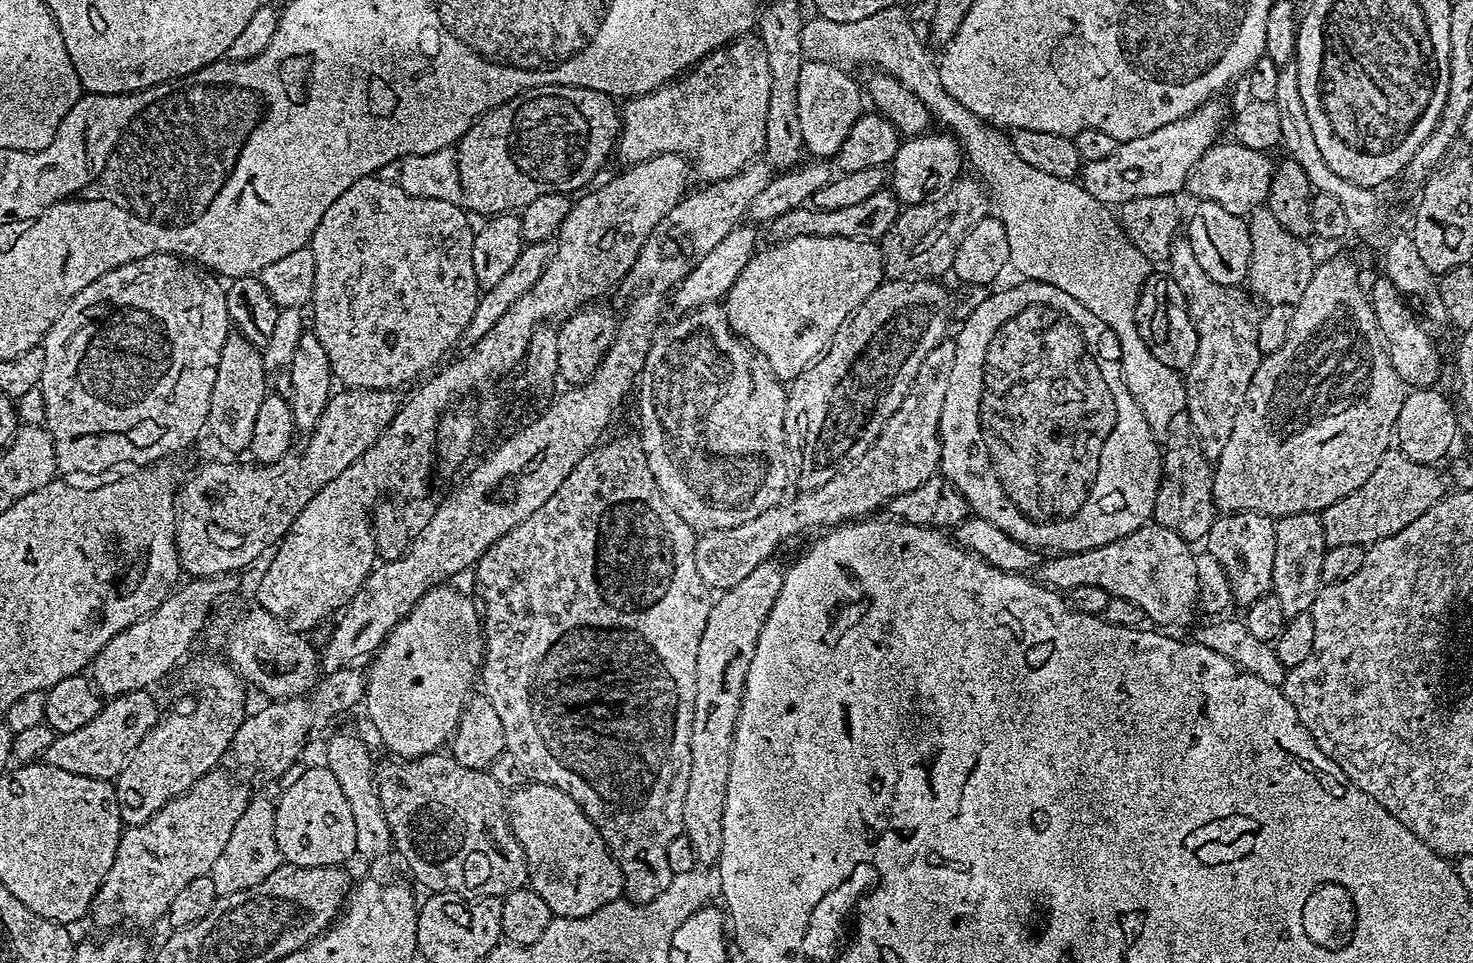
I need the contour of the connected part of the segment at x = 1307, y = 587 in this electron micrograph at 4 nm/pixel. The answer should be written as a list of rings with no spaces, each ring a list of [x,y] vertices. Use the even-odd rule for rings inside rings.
[[[1299,512],[1279,517],[1275,526],[1271,595],[1278,598],[1282,614],[1287,617],[1311,612],[1314,598],[1322,587],[1322,562],[1326,551],[1320,516],[1314,512]]]

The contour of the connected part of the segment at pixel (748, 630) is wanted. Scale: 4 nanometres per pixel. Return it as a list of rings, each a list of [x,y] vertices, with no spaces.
[[[777,559],[763,560],[736,586],[725,589],[713,601],[698,644],[694,720],[690,732],[690,781],[687,782],[683,802],[682,832],[690,838],[696,861],[701,867],[711,867],[720,858],[733,730],[740,713],[750,660],[762,626],[781,593],[785,571]]]

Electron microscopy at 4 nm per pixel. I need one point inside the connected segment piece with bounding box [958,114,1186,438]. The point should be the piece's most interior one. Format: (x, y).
(1058, 234)

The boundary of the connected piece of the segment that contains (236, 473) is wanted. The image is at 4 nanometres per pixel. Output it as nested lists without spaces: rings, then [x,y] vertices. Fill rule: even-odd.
[[[344,388],[333,391],[326,402],[326,410],[318,418],[318,426],[307,433],[304,449],[300,453],[289,454],[273,464],[204,464],[188,481],[178,488],[176,505],[176,553],[180,559],[181,569],[189,577],[226,576],[239,573],[239,568],[252,564],[264,551],[280,543],[284,535],[292,531],[292,523],[302,514],[306,502],[326,486],[346,466],[350,466],[390,426],[392,419],[398,414],[402,403],[399,391],[370,390],[369,388]]]

